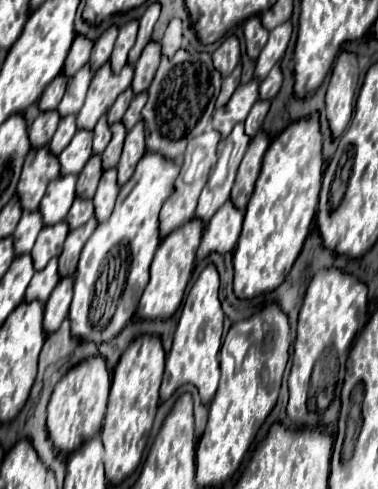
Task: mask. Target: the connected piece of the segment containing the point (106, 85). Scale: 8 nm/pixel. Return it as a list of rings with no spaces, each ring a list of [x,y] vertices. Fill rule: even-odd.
[[[104,63],[100,69],[94,71],[86,101],[78,113],[80,129],[94,129],[96,121],[112,107],[116,97],[126,87],[130,87],[132,73],[134,73],[134,67],[130,63],[126,63],[118,75],[110,69],[110,63]]]

